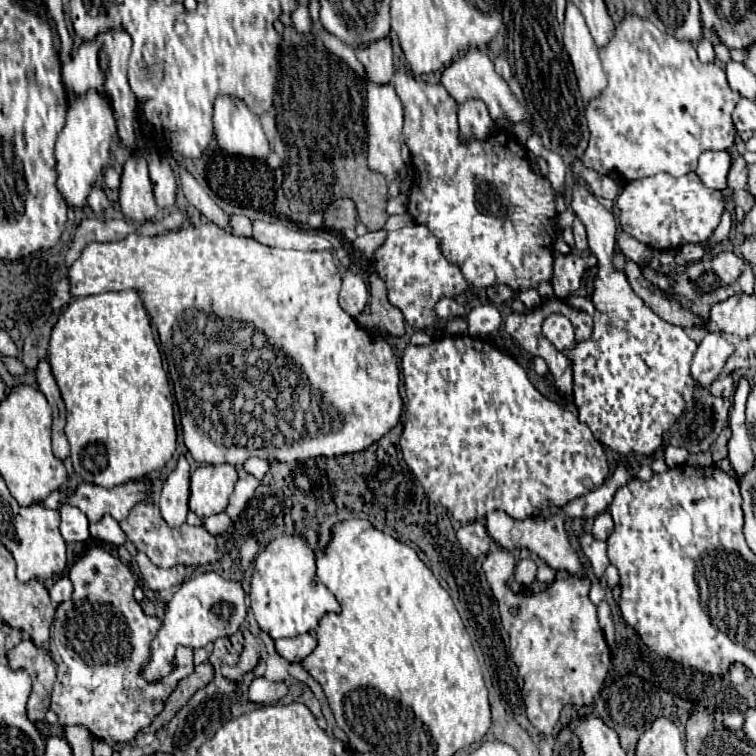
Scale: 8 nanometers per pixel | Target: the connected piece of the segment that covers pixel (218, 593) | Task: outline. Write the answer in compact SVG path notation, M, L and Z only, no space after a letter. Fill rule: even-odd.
M216 572L198 574L184 584L180 584L166 606L166 614L162 620L162 628L158 630L152 642L152 658L144 668L144 676L148 680L160 680L170 672L170 662L174 660L176 646L202 648L216 638L232 636L246 618L246 592L240 580L226 580Z

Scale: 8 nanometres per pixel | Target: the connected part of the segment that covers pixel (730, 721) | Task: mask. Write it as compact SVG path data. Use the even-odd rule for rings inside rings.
M728 712L723 715L723 724L730 730L741 730L744 717L740 712Z

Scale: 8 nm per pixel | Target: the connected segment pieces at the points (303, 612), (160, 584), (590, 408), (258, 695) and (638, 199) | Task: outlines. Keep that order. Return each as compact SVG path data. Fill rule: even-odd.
M296 534L274 538L266 546L266 550L256 556L254 574L250 582L250 608L260 628L268 632L274 640L310 632L316 628L322 614L340 612L340 606L332 592L324 584L314 582L314 574L314 552Z
M138 552L136 556L136 564L140 568L140 574L142 574L142 580L148 584L150 590L156 590L156 592L164 592L164 590L172 590L174 586L178 586L184 578L186 578L186 570L184 566L174 566L174 568L158 568L154 566L146 554Z
M576 184L572 190L572 210L582 220L588 234L588 248L598 260L598 272L594 276L594 332L586 342L574 340L574 328L568 318L562 314L552 314L542 324L542 334L572 360L574 366L574 404L578 408L578 420L584 422L594 438L608 448L614 448L620 454L638 452L652 454L662 446L662 436L674 426L674 422L682 416L686 402L694 396L694 380L690 378L690 362L696 350L696 342L688 338L686 330L664 322L658 318L630 288L624 272L616 270L612 264L614 242L616 242L616 220L610 210L606 210L600 202L596 202L594 194Z
M256 678L250 684L248 698L258 704L276 704L282 696L286 696L286 692L288 692L288 684L284 682L276 684L276 682L268 682L266 678Z
M660 172L654 176L646 176L646 178L628 182L624 186L624 190L618 194L616 206L620 212L618 220L620 220L620 226L624 232L628 232L630 236L634 236L636 240L644 242L646 246L650 246L654 250L678 250L684 244L698 244L698 242L704 242L712 236L712 232L718 226L720 216L724 212L724 200L722 198L724 196L720 190L706 188L694 172L684 174L680 178L674 178L666 172Z

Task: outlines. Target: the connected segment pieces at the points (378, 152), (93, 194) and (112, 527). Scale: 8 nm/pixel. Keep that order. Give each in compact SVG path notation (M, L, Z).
M366 80L366 130L368 130L368 166L384 174L388 180L396 176L396 172L404 166L400 158L400 136L404 122L404 106L392 84L374 84Z
M94 186L94 188L90 190L88 198L86 198L86 204L88 204L96 214L102 214L102 212L110 206L110 200L108 200L108 196L106 196L104 188Z
M110 516L90 524L90 536L96 538L96 540L114 544L114 546L122 546L126 542L126 534L118 526L118 522L114 518L110 518Z

